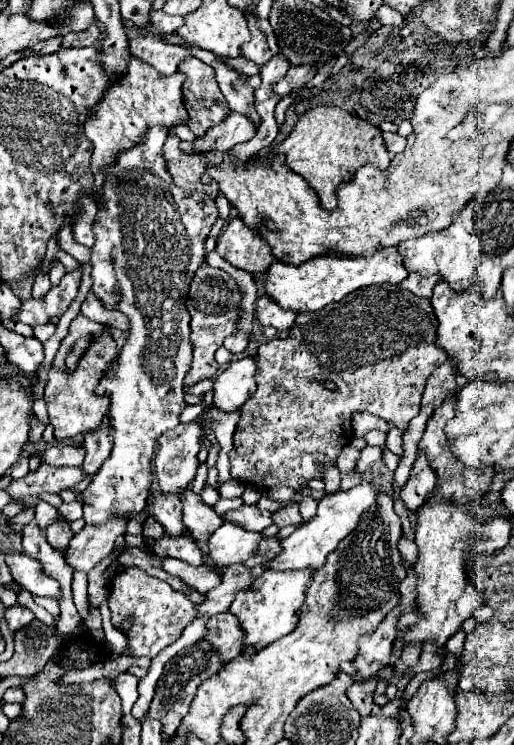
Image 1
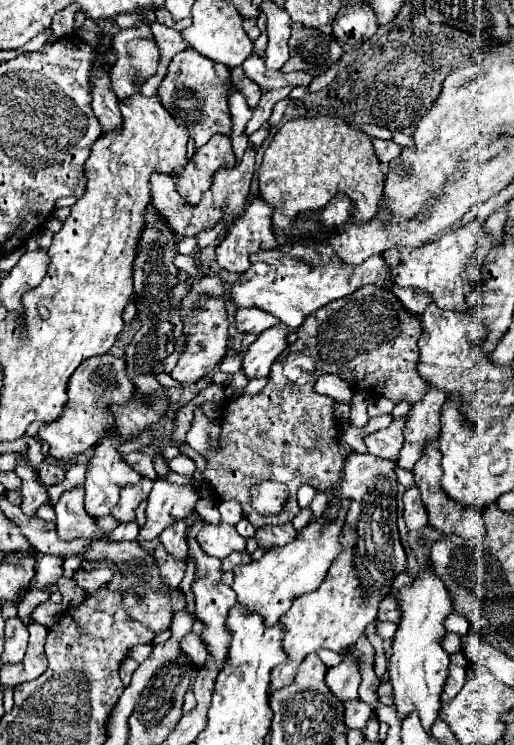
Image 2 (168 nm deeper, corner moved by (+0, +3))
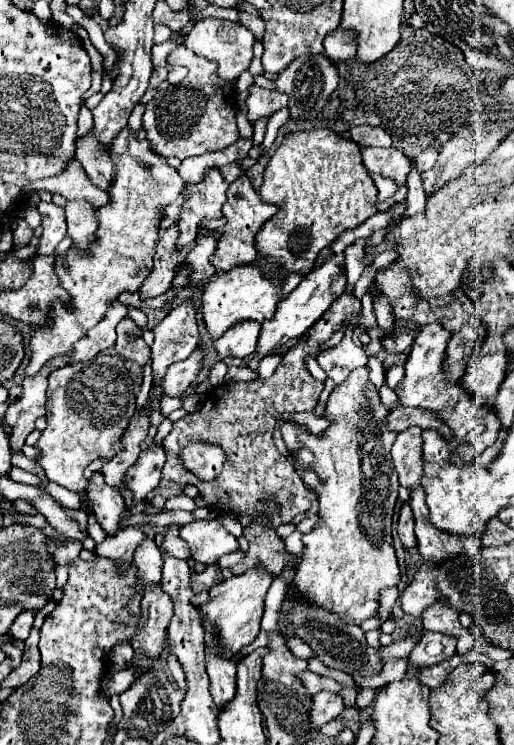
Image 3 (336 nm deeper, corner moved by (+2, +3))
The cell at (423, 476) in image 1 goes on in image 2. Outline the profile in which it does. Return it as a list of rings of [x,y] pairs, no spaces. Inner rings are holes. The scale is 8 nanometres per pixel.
[[[410,487],[404,493],[404,521],[408,529],[422,529],[428,523],[428,513],[420,505],[420,489]]]

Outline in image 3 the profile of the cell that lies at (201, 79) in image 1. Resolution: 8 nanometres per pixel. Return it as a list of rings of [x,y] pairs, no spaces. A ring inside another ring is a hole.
[[[180,45],[168,55],[168,65],[184,65],[188,67],[188,75],[178,85],[158,91],[146,107],[142,125],[148,131],[148,139],[156,153],[186,159],[232,145],[238,139],[236,109],[230,105],[228,85],[220,83],[216,63],[206,61],[206,57],[198,57]]]

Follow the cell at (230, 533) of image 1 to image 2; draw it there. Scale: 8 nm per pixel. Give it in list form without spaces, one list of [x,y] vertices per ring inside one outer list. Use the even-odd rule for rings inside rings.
[[[206,523],[198,531],[196,541],[206,555],[216,557],[216,559],[224,559],[234,551],[244,551],[246,547],[246,539],[240,537],[236,529],[228,523],[218,523],[218,525]]]

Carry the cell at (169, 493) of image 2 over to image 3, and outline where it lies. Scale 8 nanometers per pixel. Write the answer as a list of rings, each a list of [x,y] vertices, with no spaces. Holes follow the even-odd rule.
[[[152,523],[132,525],[132,527],[128,527],[128,529],[122,529],[122,531],[110,535],[110,537],[106,537],[104,543],[96,545],[96,553],[98,553],[100,557],[114,559],[114,561],[122,563],[122,567],[126,567],[126,565],[132,561],[136,547],[146,539],[146,533],[142,531],[144,527],[154,529]]]

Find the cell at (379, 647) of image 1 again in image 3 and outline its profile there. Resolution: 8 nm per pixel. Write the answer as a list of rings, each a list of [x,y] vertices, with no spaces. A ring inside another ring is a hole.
[[[318,693],[314,697],[314,705],[312,705],[312,723],[314,727],[322,727],[324,723],[336,719],[340,713],[344,711],[344,701],[342,697],[338,697],[338,693]]]

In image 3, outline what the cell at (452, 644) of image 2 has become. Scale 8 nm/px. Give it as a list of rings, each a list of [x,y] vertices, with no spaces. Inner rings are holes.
[[[424,631],[422,639],[410,653],[410,665],[430,667],[456,654],[457,641],[454,637],[434,631]]]

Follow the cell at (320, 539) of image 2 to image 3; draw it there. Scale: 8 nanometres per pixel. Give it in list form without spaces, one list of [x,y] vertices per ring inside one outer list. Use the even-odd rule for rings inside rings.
[[[254,567],[242,575],[222,579],[218,585],[214,585],[214,589],[208,591],[210,601],[204,603],[200,607],[200,611],[218,629],[228,657],[236,655],[244,645],[250,645],[256,639],[256,635],[260,633],[260,619],[264,613],[264,597],[266,597],[274,579],[276,579],[274,573],[270,573],[262,567]]]

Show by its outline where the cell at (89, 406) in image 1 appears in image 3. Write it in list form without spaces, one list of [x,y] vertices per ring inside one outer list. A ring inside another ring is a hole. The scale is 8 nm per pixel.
[[[100,355],[100,361],[92,359],[66,365],[50,373],[48,383],[48,427],[36,443],[42,451],[38,463],[44,467],[50,481],[60,483],[70,491],[84,491],[88,479],[82,471],[86,465],[96,457],[112,459],[118,449],[122,449],[120,437],[136,409],[134,385],[120,355]]]

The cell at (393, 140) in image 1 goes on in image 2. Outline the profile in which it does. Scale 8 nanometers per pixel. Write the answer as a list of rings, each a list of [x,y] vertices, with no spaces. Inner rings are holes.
[[[372,139],[374,145],[374,153],[378,157],[380,163],[388,163],[392,159],[396,159],[402,153],[402,147],[396,145],[394,141],[382,141],[382,139]]]

